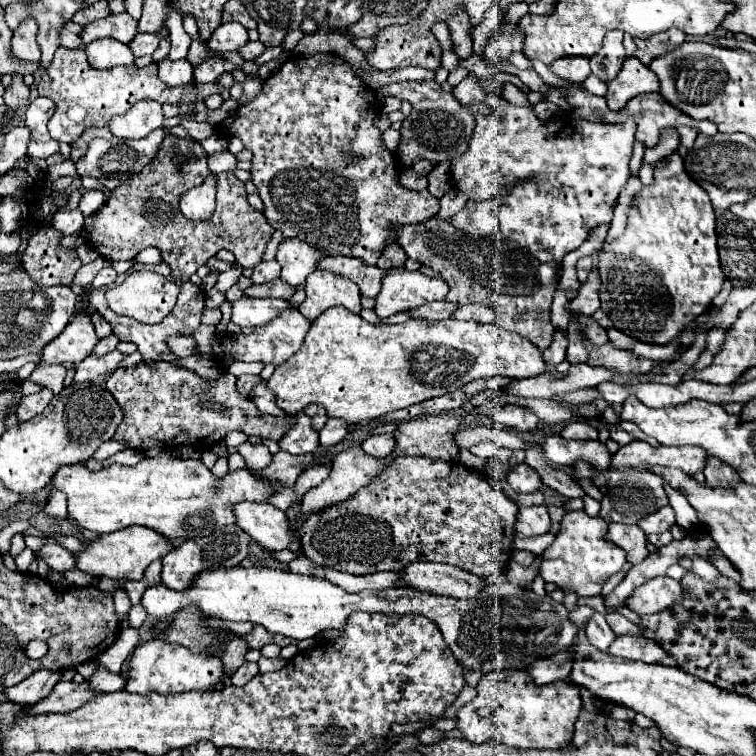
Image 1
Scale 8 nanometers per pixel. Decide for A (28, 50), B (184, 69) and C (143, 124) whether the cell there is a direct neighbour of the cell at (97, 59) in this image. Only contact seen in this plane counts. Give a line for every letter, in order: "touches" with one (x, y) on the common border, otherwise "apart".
A: apart
B: apart
C: apart

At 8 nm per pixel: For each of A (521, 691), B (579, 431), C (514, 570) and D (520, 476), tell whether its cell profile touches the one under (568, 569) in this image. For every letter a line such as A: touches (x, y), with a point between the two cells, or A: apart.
A: apart
B: apart
C: touches (540, 564)
D: apart

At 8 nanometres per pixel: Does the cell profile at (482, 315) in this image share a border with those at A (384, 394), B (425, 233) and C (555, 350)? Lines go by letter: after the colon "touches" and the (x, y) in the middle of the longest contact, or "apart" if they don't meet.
A: touches (466, 320)
B: touches (479, 304)
C: apart

